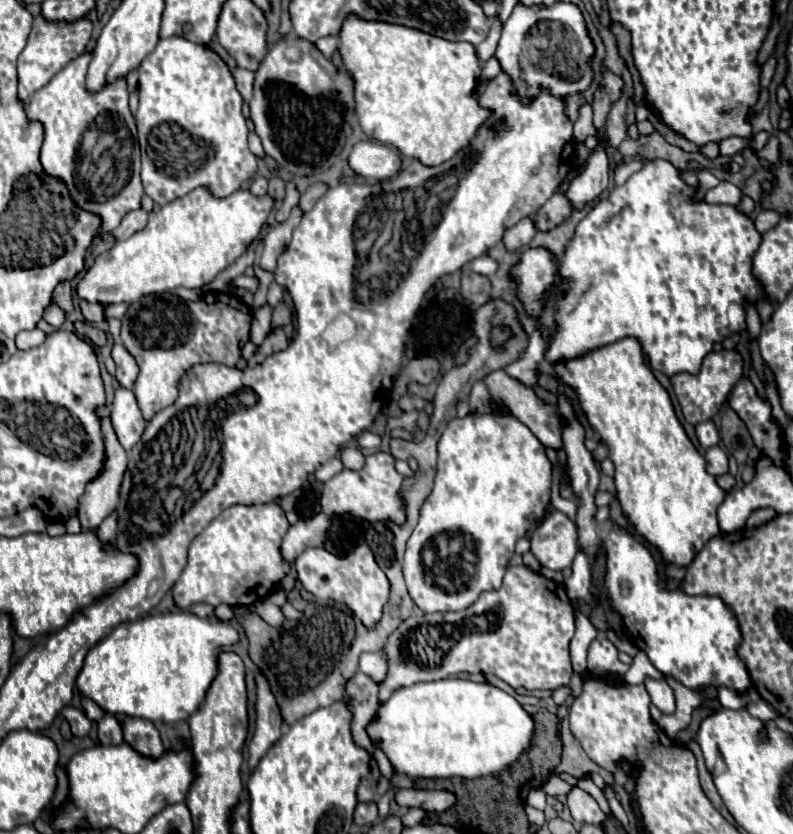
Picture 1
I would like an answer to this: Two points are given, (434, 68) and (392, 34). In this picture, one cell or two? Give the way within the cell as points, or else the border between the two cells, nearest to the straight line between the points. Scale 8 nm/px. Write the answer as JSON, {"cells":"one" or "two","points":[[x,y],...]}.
{"cells":"one","points":[[418,65]]}

